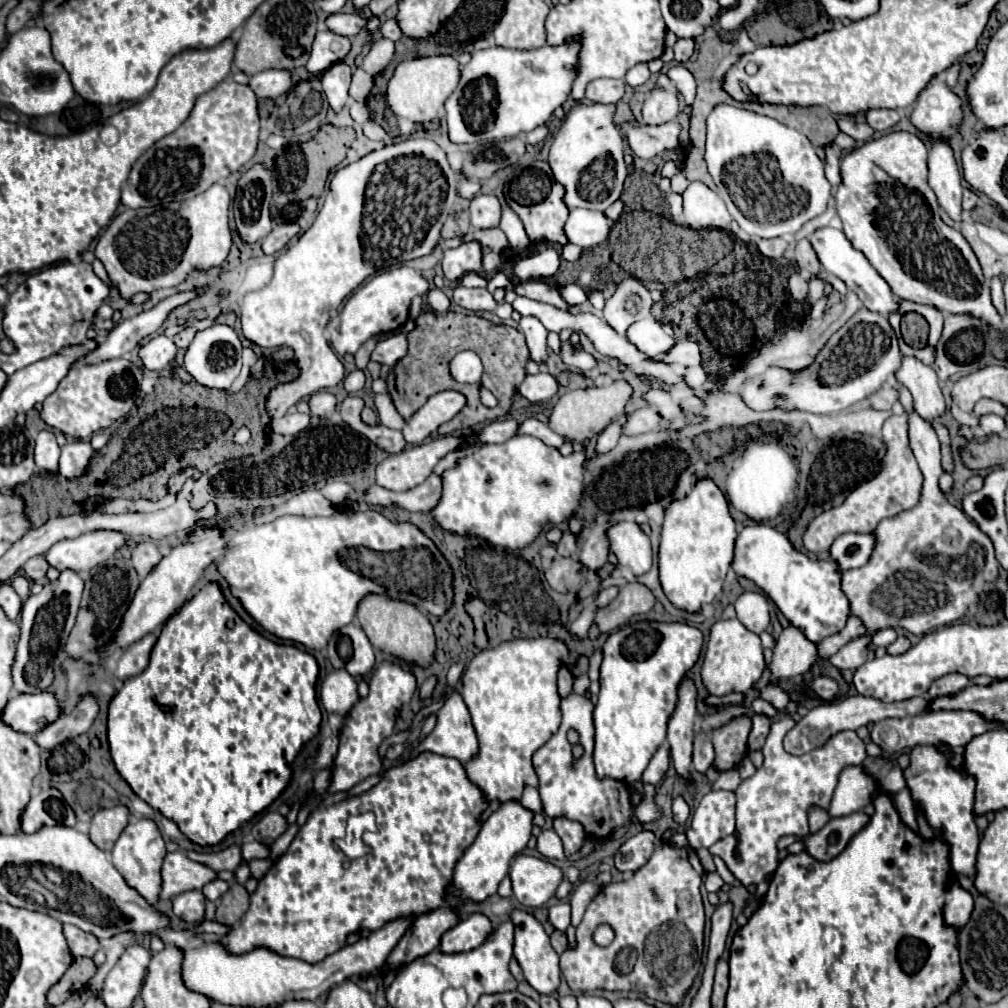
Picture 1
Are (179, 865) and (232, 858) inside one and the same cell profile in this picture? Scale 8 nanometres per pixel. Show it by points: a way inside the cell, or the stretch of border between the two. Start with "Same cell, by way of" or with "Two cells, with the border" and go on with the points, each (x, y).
Two cells, with the border (186, 851), (188, 859), (194, 860), (196, 863), (199, 864), (206, 864), (209, 868), (215, 869), (217, 872)

